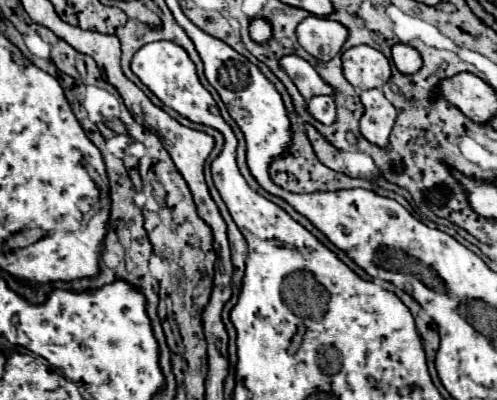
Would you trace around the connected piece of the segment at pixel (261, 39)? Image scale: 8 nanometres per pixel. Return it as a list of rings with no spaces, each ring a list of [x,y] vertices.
[[[252,18],[248,32],[250,32],[250,38],[256,44],[264,46],[264,42],[268,42],[268,22],[266,22],[266,18]]]

